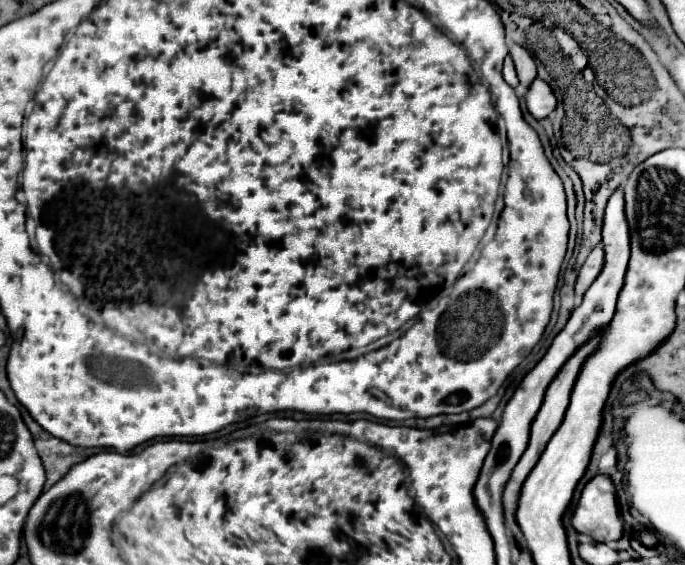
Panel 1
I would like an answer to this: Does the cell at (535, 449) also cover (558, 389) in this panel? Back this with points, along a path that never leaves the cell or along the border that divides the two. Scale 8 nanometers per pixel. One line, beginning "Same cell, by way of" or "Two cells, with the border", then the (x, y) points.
Same cell, by way of (551, 419)

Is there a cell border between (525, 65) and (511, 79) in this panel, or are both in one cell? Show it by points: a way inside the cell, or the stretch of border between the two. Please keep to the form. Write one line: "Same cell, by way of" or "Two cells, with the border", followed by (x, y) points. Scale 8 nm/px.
Two cells, with the border (509, 55), (511, 55), (511, 58), (513, 59), (515, 70), (520, 82), (519, 90)

